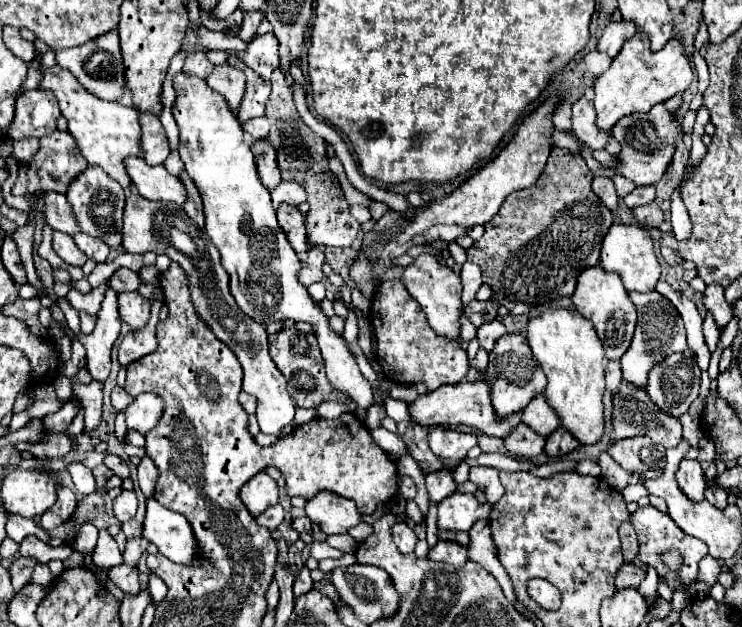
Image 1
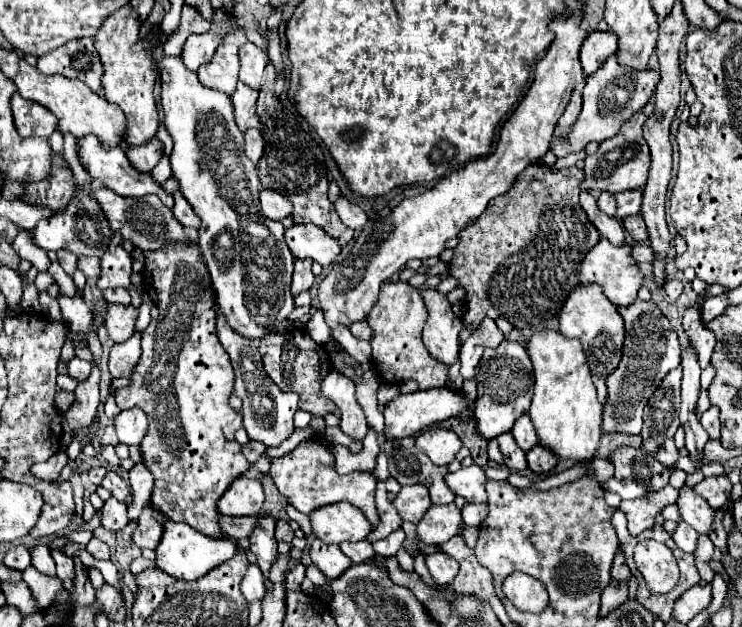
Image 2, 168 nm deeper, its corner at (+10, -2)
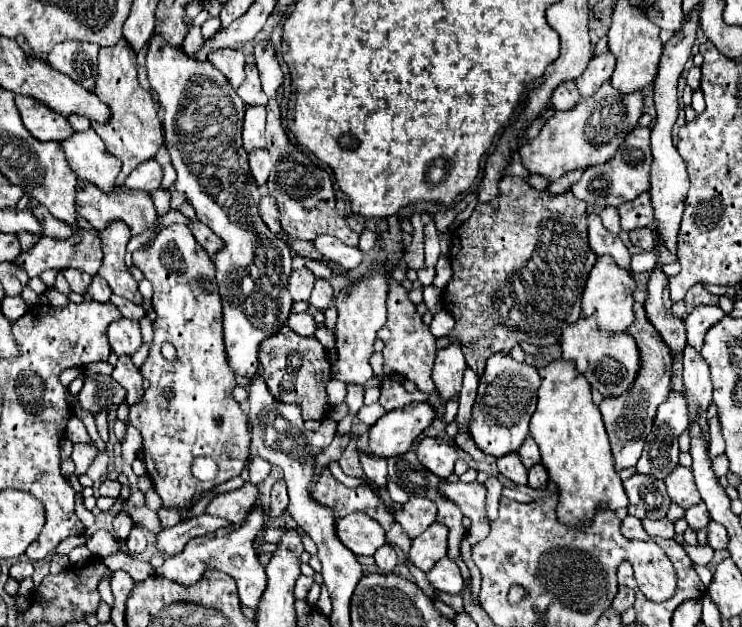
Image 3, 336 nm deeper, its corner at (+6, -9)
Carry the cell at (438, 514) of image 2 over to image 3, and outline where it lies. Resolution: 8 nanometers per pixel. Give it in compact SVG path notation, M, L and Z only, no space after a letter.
M430 525L420 537L412 539L412 547L408 551L408 561L416 565L420 571L428 573L436 561L446 557L446 527Z

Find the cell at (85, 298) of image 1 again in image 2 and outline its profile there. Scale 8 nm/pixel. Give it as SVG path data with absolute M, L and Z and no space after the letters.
M112 234L112 242L102 256L102 274L96 282L100 290L104 288L128 288L130 286L130 272L132 272L132 258L122 246L122 236Z

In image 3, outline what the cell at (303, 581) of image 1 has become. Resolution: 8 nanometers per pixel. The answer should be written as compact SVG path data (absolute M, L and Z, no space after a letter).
M300 575L298 581L296 581L296 591L294 591L296 599L306 599L306 595L308 595L308 591L310 591L312 585L314 585L314 579L312 579L312 577Z

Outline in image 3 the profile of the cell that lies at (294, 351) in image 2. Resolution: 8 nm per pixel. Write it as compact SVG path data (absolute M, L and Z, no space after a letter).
M284 325L276 335L260 343L260 365L266 387L276 401L298 405L304 421L322 421L326 417L326 383L332 379L332 365L326 359L326 349L316 337L300 337L288 325Z

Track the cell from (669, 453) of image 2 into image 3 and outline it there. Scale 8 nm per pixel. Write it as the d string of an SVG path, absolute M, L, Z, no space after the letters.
M678 465L678 469L674 469L674 473L670 473L670 477L664 483L668 487L670 499L678 503L682 509L690 509L700 503L698 489L694 485L694 475L690 467Z

